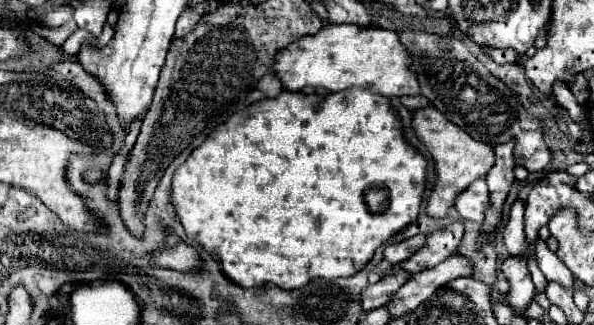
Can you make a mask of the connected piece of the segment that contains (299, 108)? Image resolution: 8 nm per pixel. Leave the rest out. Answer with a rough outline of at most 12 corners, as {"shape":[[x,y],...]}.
{"shape":[[281,91],[179,165],[241,287],[355,275],[417,219],[389,99]]}

